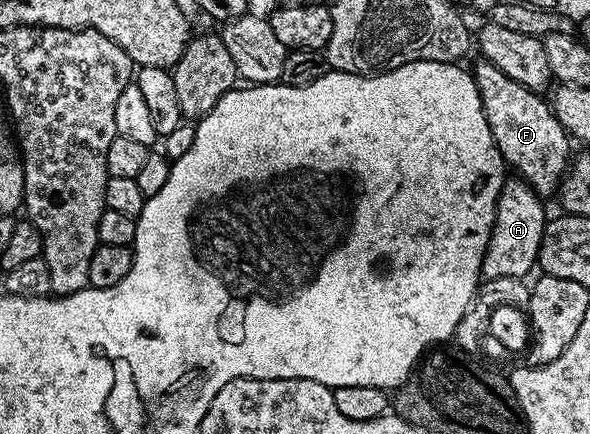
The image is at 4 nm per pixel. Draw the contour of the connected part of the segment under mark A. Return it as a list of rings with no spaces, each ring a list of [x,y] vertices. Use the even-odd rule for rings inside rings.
[[[523,181],[505,182],[498,197],[494,225],[490,233],[490,241],[486,245],[484,260],[480,266],[480,274],[484,279],[498,277],[514,277],[524,279],[537,266],[540,257],[540,246],[544,236],[546,214],[541,196],[537,195]]]

